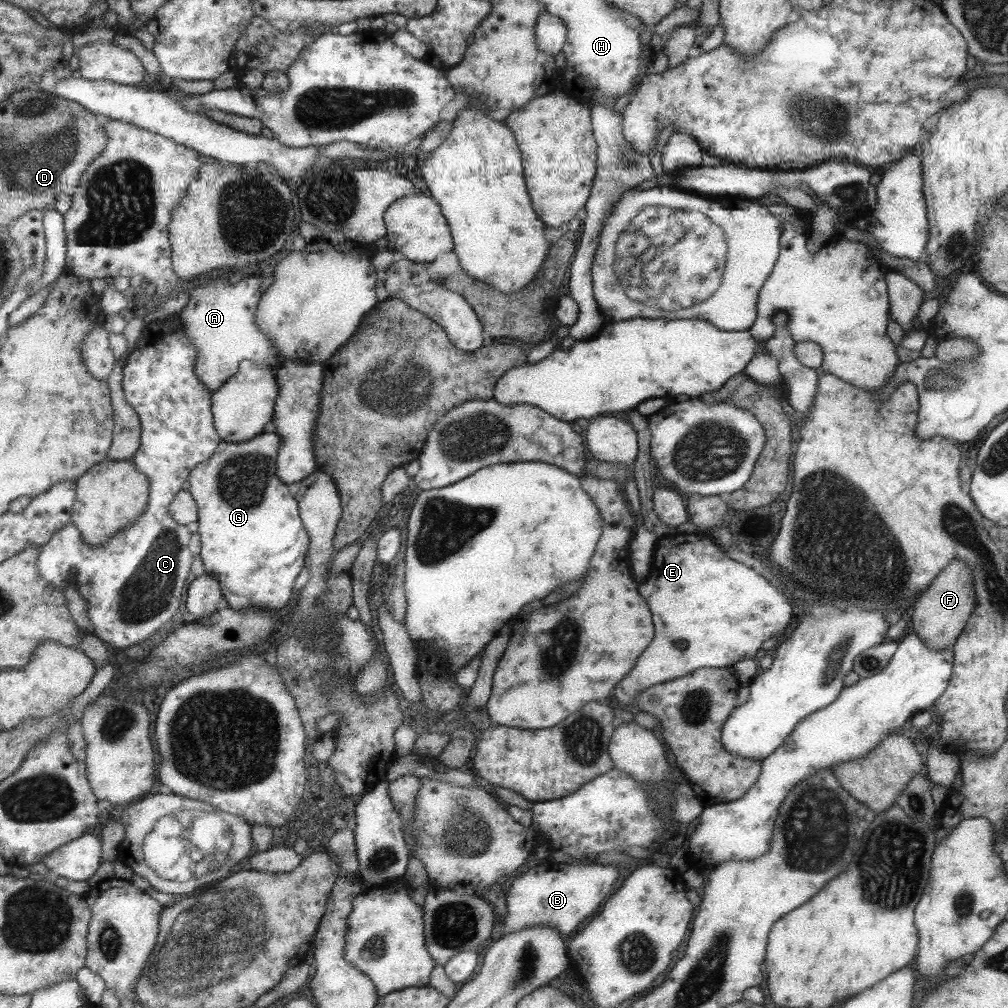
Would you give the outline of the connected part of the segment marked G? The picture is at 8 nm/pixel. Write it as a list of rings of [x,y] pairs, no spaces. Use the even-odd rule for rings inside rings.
[[[266,430],[261,434],[250,438],[242,443],[228,443],[221,441],[217,450],[210,456],[206,462],[198,464],[193,471],[190,472],[187,482],[189,482],[190,495],[193,497],[195,504],[198,507],[198,519],[197,524],[197,546],[198,556],[203,564],[204,572],[207,576],[217,580],[221,588],[222,597],[227,602],[228,607],[234,610],[246,610],[246,608],[263,608],[267,611],[278,610],[281,606],[285,606],[285,602],[291,598],[291,590],[293,590],[293,580],[295,576],[299,574],[299,570],[303,568],[303,560],[305,558],[305,552],[309,547],[309,534],[303,528],[301,516],[298,512],[298,501],[293,500],[294,496],[291,496],[287,492],[287,486],[283,484],[283,488],[271,488],[277,484],[275,455],[277,454],[277,445],[279,444],[279,437],[275,433],[267,432]],[[251,572],[263,572],[263,576],[259,574],[257,578],[251,574]]]

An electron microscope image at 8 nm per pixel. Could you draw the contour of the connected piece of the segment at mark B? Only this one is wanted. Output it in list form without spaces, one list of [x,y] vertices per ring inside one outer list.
[[[578,862],[577,866],[563,866],[559,870],[545,870],[545,866],[535,866],[521,874],[505,889],[505,912],[502,915],[503,934],[519,932],[530,926],[550,926],[560,936],[569,936],[579,924],[591,916],[613,890],[617,870],[613,865]]]

